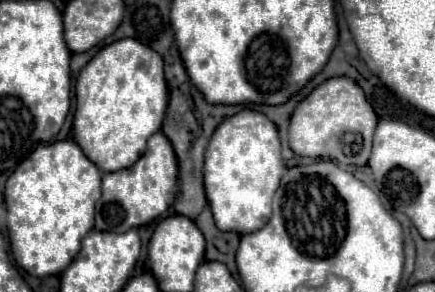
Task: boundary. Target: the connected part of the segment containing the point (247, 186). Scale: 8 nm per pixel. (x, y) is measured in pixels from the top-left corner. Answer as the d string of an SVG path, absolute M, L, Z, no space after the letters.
M242 110L230 118L226 118L210 138L204 158L204 188L210 210L214 214L216 228L222 232L250 234L262 228L272 216L272 196L278 190L280 178L284 174L284 160L280 156L280 138L272 120L268 120L262 112Z

